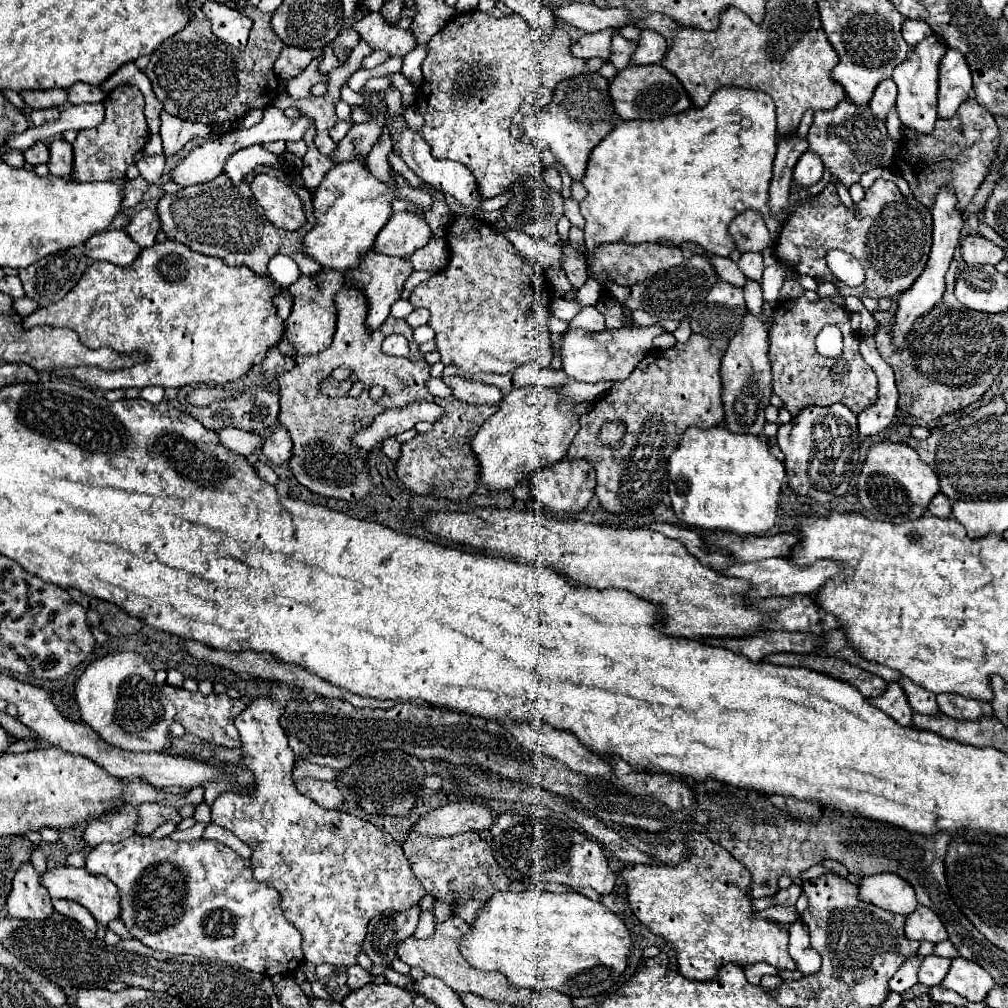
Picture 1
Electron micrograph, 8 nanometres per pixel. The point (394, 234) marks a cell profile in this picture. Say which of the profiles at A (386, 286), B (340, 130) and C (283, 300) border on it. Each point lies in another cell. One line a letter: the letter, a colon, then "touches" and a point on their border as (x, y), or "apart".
A: touches (389, 254)
B: apart
C: apart

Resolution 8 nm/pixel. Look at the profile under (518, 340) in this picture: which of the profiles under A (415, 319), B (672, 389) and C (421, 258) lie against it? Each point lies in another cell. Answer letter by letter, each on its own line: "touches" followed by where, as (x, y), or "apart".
A: touches (427, 309)
B: apart
C: touches (448, 256)

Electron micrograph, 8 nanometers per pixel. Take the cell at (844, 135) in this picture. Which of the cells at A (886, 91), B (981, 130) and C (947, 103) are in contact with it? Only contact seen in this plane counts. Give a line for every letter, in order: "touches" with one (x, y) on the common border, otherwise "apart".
A: touches (875, 114)
B: touches (896, 153)
C: apart

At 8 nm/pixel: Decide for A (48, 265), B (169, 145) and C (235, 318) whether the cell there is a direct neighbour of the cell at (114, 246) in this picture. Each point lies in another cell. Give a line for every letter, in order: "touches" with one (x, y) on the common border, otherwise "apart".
A: touches (86, 254)
B: apart
C: touches (117, 264)

